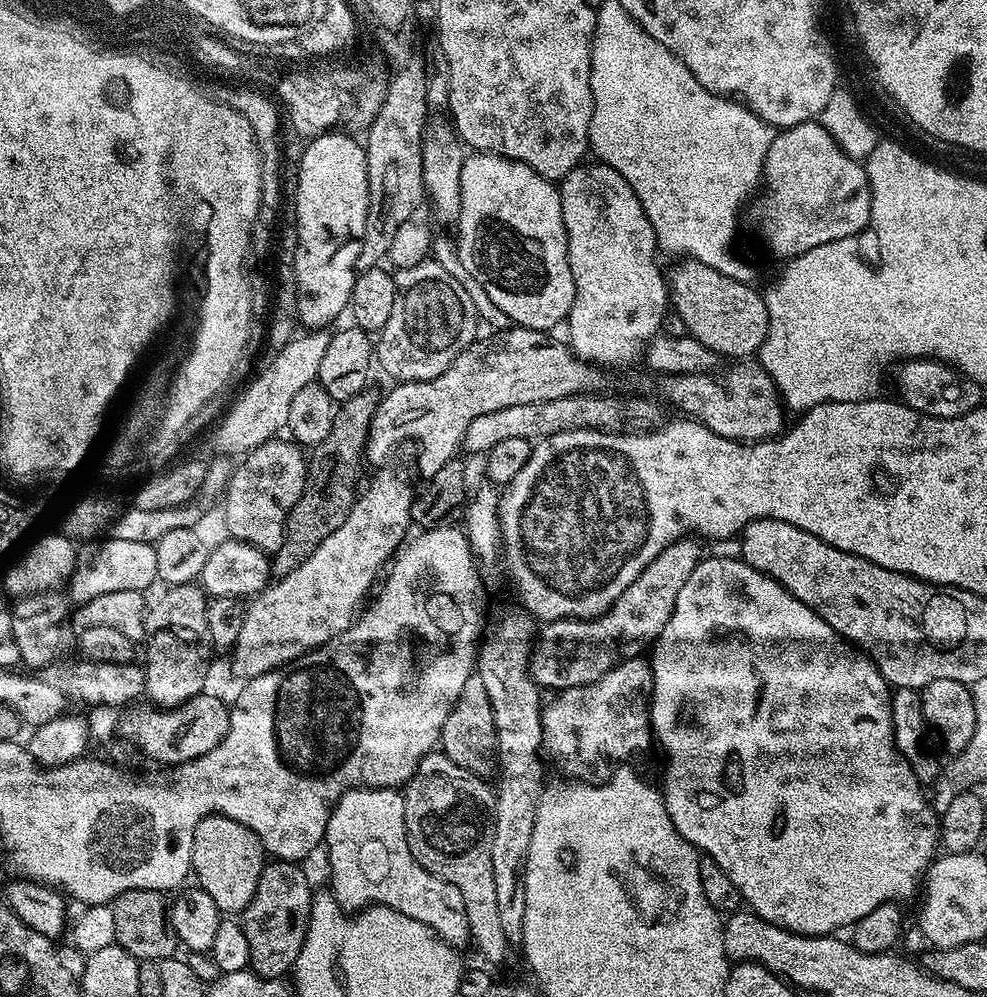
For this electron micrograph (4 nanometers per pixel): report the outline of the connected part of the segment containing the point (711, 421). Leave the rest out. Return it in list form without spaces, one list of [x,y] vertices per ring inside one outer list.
[[[736,362],[733,368],[721,367],[717,371],[704,373],[682,373],[680,375],[665,375],[660,384],[660,392],[676,408],[681,408],[685,417],[704,424],[714,434],[727,440],[741,442],[755,442],[757,440],[770,440],[779,437],[785,431],[784,412],[786,405],[780,399],[780,391],[776,383],[770,378],[766,369],[756,362]]]

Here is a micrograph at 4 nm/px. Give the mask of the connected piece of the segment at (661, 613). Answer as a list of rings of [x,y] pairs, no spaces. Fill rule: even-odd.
[[[696,538],[676,540],[670,546],[666,546],[660,554],[644,570],[618,594],[618,598],[606,611],[592,617],[591,620],[550,620],[539,629],[538,635],[532,646],[532,658],[528,661],[528,670],[532,673],[532,681],[541,690],[563,690],[565,688],[577,688],[598,682],[602,674],[606,674],[614,666],[618,666],[623,660],[634,660],[641,655],[644,647],[647,649],[662,634],[666,622],[670,622],[670,614],[674,610],[674,602],[678,602],[678,593],[682,586],[686,586],[686,578],[694,574],[699,566],[702,553],[700,553],[701,541]]]

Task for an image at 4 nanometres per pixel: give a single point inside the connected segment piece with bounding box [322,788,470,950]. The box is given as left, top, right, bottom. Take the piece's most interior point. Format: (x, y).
(368, 853)

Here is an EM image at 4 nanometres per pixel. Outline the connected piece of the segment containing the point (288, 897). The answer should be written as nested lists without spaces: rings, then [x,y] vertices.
[[[291,860],[265,863],[258,890],[254,890],[254,898],[250,898],[239,917],[250,946],[248,968],[267,980],[279,980],[291,973],[306,938],[314,888],[308,885],[308,876],[300,868],[303,867]]]

